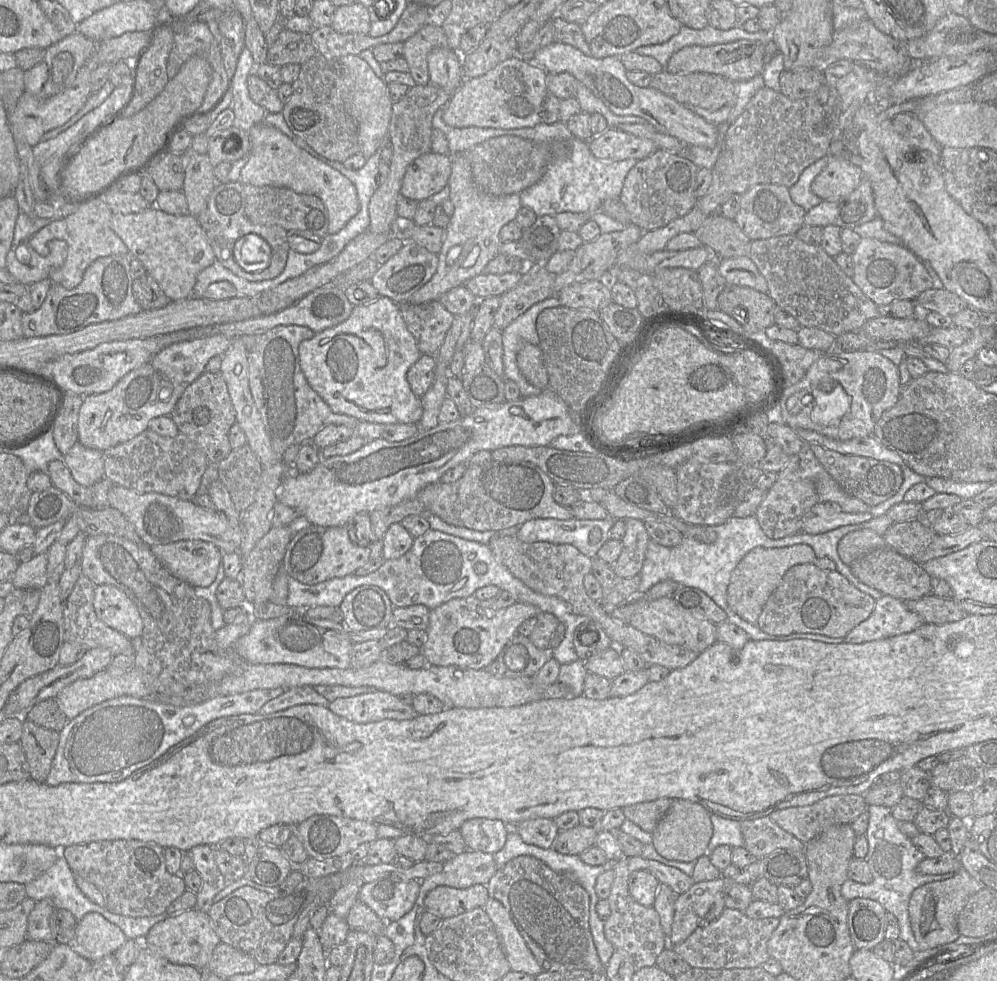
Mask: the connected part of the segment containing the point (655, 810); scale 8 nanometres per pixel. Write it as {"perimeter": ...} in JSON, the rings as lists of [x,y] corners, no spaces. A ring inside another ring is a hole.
{"perimeter":[[[660,798],[654,801],[638,803],[621,808],[627,820],[638,825],[642,830],[653,833],[658,822],[670,808],[673,800]]]}

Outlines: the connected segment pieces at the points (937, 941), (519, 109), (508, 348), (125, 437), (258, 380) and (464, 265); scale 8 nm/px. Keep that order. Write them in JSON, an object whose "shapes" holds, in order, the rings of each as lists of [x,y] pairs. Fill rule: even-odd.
{"shapes":[[[[963,868],[949,879],[930,882],[916,888],[911,894],[908,911],[919,950],[925,951],[958,939],[960,936],[957,928],[958,916],[968,899],[981,889],[980,884]]],[[[514,55],[476,78],[464,79],[443,110],[443,121],[454,128],[515,129],[541,122],[539,111],[548,94],[548,72],[532,61]]],[[[551,296],[531,306],[522,315],[512,321],[502,332],[504,379],[514,381],[521,393],[521,397],[535,396],[541,393],[541,389],[530,384],[521,374],[516,356],[520,344],[529,342],[539,345],[539,337],[536,331],[538,315],[550,308],[561,306],[557,296]]],[[[151,362],[132,370],[121,378],[115,386],[101,394],[87,395],[78,416],[78,441],[85,447],[105,451],[127,442],[148,429],[149,421],[159,416],[170,416],[177,401],[189,384],[173,385],[173,391],[166,400],[161,400],[161,375]]],[[[284,325],[255,335],[255,344],[248,352],[249,386],[255,405],[261,415],[274,452],[283,457],[292,445],[312,443],[315,435],[328,425],[358,427],[358,419],[337,414],[311,388],[299,360],[299,345],[315,332],[308,327]]],[[[464,155],[452,156],[448,186],[454,213],[444,230],[444,241],[437,255],[437,270],[432,278],[410,297],[408,302],[411,304],[438,300],[448,291],[483,273],[489,261],[498,254],[502,244],[499,237],[501,228],[514,221],[522,208],[519,194],[492,196],[481,192],[473,181],[471,164]]]]}

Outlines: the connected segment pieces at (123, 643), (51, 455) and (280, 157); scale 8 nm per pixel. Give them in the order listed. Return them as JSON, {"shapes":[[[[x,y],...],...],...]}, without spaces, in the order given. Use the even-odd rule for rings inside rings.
{"shapes":[[[[81,575],[76,581],[71,594],[64,603],[64,641],[81,645],[87,650],[92,648],[106,648],[110,650],[114,656],[119,654],[134,655],[135,651],[131,639],[108,627],[96,616],[93,607],[95,587],[96,585],[84,575]]],[[[52,427],[22,448],[4,450],[4,452],[19,457],[29,472],[46,472],[51,461],[63,459],[63,455],[54,442]]],[[[261,122],[249,130],[251,150],[240,181],[257,187],[285,187],[300,194],[315,195],[324,203],[329,218],[328,234],[338,233],[359,211],[356,188],[341,172],[298,147],[287,135]]]]}

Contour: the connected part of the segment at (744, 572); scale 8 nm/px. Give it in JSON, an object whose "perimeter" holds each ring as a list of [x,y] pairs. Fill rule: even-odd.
{"perimeter":[[[795,544],[780,548],[753,548],[732,572],[727,591],[727,602],[730,608],[745,621],[757,624],[766,602],[786,572],[795,565],[814,563],[815,560],[815,552],[807,544]]]}

